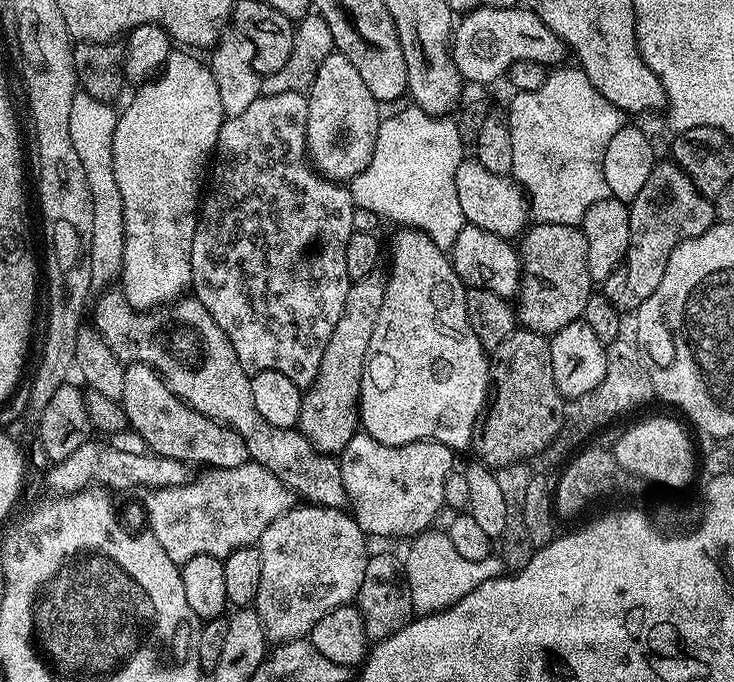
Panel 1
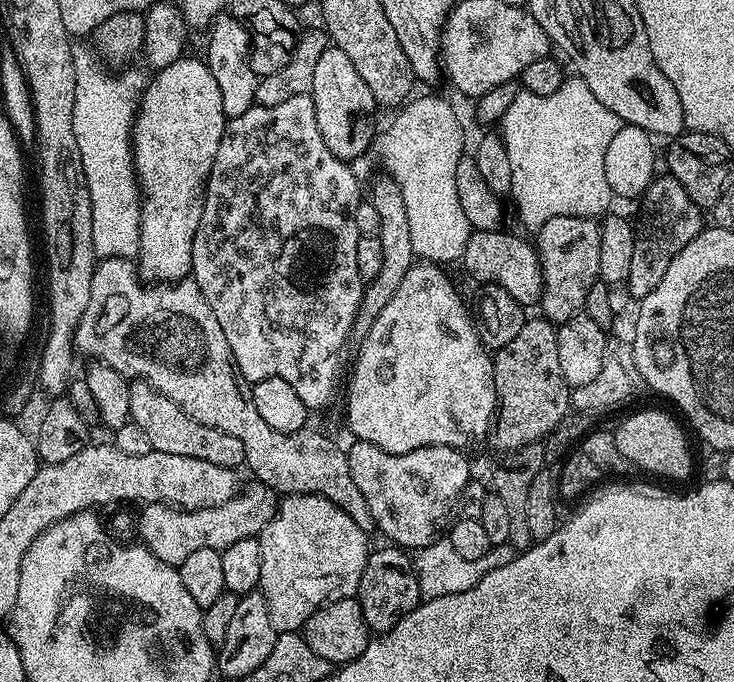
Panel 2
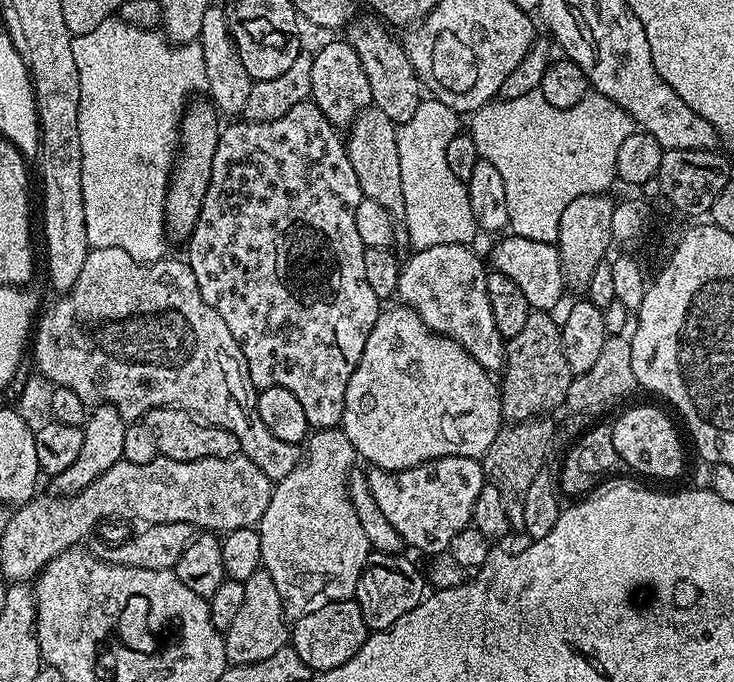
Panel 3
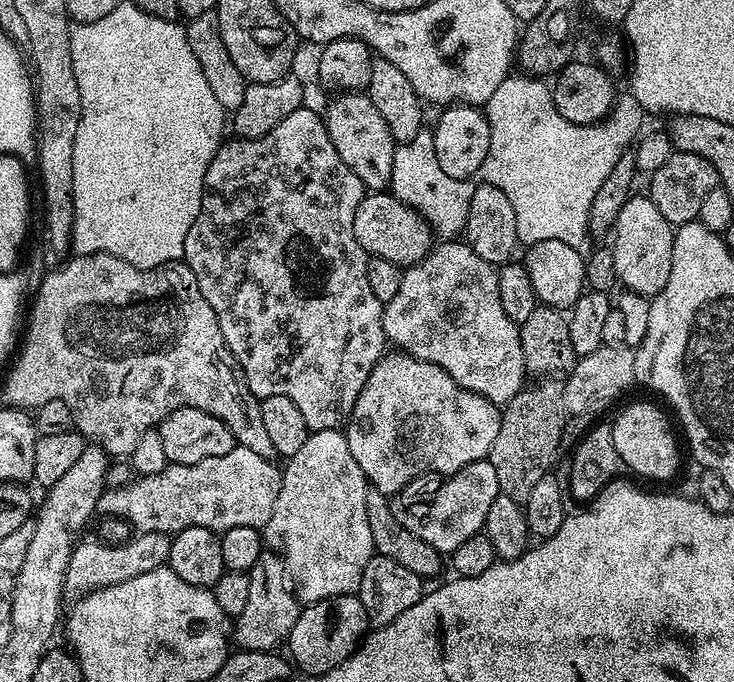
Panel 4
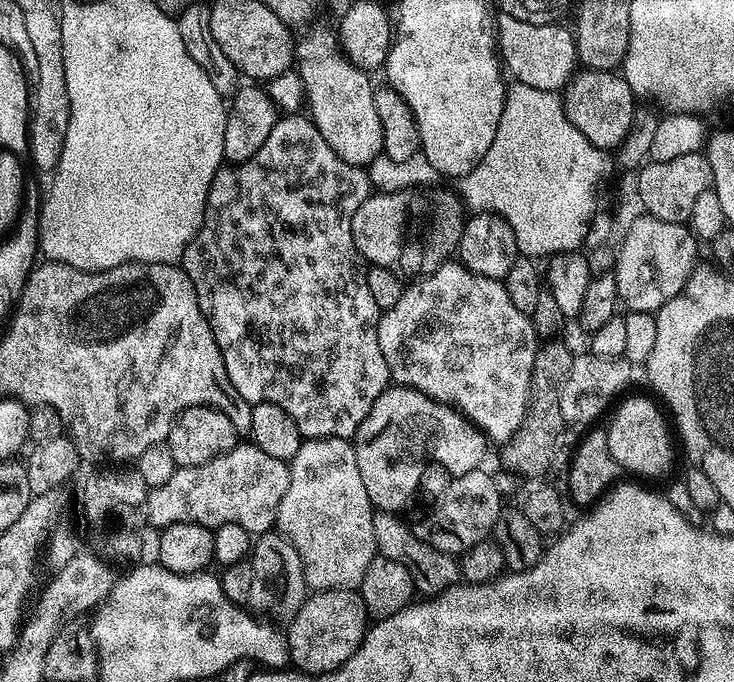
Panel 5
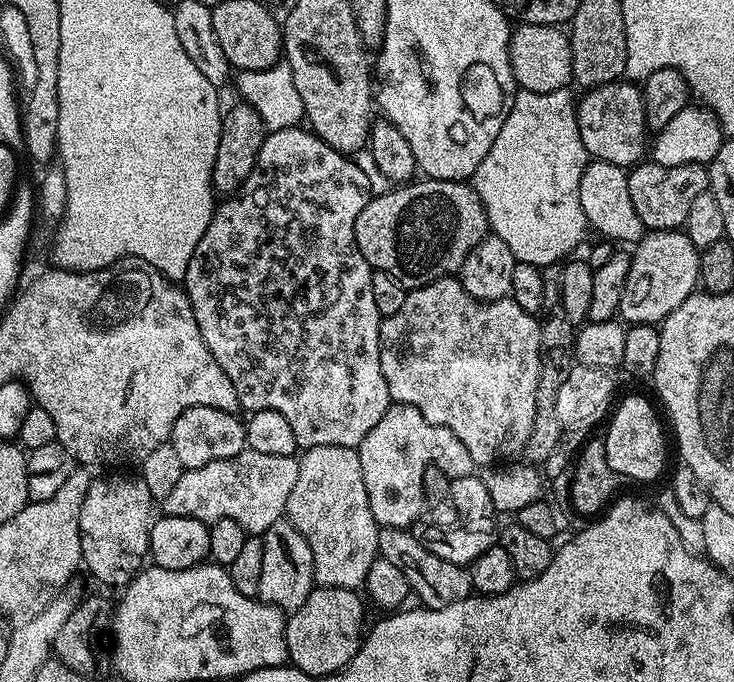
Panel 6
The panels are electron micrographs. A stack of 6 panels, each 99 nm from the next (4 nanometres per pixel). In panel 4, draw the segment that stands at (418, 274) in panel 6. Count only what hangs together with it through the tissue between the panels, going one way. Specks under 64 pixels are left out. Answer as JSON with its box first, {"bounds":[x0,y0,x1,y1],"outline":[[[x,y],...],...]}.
{"bounds":[354,190,434,270],"outline":[[[372,190],[362,198],[358,210],[354,210],[354,238],[358,238],[358,242],[369,257],[386,258],[386,262],[394,262],[401,270],[411,268],[413,264],[426,258],[426,254],[434,247],[432,227],[410,206],[406,206],[388,190]]]}

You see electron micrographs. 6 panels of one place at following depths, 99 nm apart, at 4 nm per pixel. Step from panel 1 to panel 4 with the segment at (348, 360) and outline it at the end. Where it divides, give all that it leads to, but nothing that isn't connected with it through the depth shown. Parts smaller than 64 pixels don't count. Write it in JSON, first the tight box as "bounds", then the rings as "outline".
{"bounds":[323,90,398,189],"outline":[[[360,90],[333,95],[328,101],[323,121],[330,134],[330,142],[334,142],[334,150],[338,150],[338,158],[358,174],[365,189],[387,189],[392,183],[394,154],[398,145],[390,134],[390,126],[386,126],[371,98]]]}

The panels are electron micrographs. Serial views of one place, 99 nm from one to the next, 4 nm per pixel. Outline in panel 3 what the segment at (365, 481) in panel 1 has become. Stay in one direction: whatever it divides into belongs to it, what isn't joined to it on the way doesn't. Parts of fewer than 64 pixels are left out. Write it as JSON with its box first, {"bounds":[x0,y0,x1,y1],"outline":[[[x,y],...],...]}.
{"bounds":[366,456,486,554],"outline":[[[443,456],[427,465],[410,467],[399,473],[372,468],[366,475],[375,502],[382,514],[386,514],[386,522],[390,522],[390,526],[394,526],[398,534],[402,534],[409,549],[417,548],[420,552],[432,552],[431,554],[447,553],[450,542],[454,542],[454,534],[472,524],[475,503],[478,502],[478,496],[486,483],[484,468],[475,456]]]}

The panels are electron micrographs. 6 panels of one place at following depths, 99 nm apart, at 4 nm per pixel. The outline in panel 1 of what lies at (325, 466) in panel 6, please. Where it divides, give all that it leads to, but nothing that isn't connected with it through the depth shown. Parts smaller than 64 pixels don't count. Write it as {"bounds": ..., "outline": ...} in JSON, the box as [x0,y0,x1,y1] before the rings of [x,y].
{"bounds":[255,506,370,642],"outline":[[[293,506],[287,512],[283,512],[277,520],[270,522],[270,526],[266,526],[266,530],[262,534],[262,538],[258,542],[260,553],[262,554],[262,582],[258,586],[258,594],[256,595],[255,610],[262,626],[264,627],[265,637],[272,642],[283,642],[285,640],[303,640],[311,637],[314,626],[318,622],[318,618],[323,618],[325,614],[330,614],[330,610],[334,610],[343,604],[352,604],[355,601],[358,590],[362,586],[362,574],[366,574],[366,562],[370,555],[368,549],[369,541],[366,539],[364,532],[357,526],[353,517],[347,511],[339,508],[322,508],[319,506],[304,506],[308,508],[299,508]]]}

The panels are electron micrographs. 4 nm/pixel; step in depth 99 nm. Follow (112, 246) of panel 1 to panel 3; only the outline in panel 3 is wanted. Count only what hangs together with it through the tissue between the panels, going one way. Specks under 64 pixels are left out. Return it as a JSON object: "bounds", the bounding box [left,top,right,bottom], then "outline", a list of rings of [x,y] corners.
{"bounds":[72,18,208,264],"outline":[[[109,18],[86,34],[73,36],[72,49],[80,83],[78,142],[82,142],[82,206],[86,210],[89,245],[126,250],[130,258],[143,264],[163,260],[169,240],[164,223],[164,203],[178,155],[180,122],[190,100],[188,95],[203,93],[208,87],[202,46],[199,42],[173,44],[159,31]]]}

